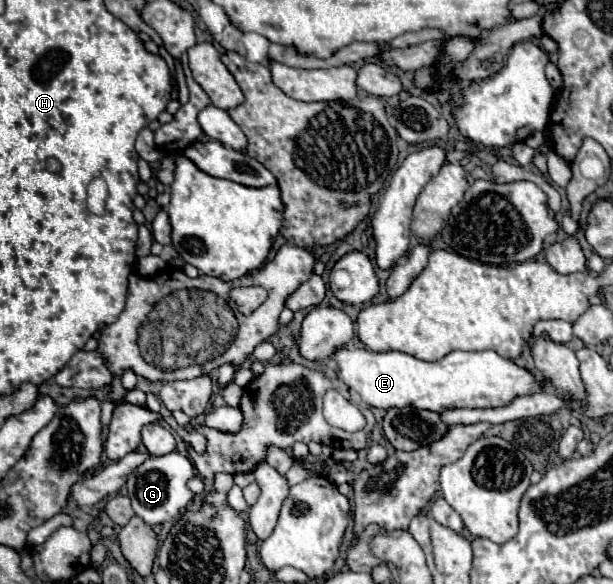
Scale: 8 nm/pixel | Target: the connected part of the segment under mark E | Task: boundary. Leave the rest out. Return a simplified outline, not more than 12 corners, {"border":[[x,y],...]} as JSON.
{"border":[[336,348],[374,408],[504,406],[536,378],[492,350],[424,362]]}

